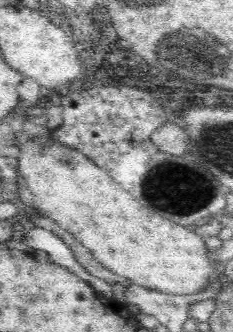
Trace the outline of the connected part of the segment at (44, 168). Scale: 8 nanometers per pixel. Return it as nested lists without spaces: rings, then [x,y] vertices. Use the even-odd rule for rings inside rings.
[[[20,134],[21,138],[17,142],[16,146],[20,150],[20,155],[18,155],[18,166],[17,172],[21,175],[27,183],[28,190],[33,194],[34,199],[39,203],[39,207],[45,210],[48,217],[53,218],[53,221],[65,231],[68,231],[75,239],[78,239],[84,247],[87,247],[92,255],[106,268],[114,273],[128,279],[132,284],[138,284],[142,287],[147,287],[148,289],[154,289],[162,291],[164,293],[172,295],[190,295],[192,293],[198,293],[202,291],[206,286],[208,281],[211,281],[213,276],[217,273],[217,268],[214,265],[212,251],[206,246],[205,238],[196,234],[191,229],[187,229],[185,226],[178,226],[168,219],[162,219],[158,215],[152,215],[146,207],[142,207],[130,193],[126,193],[116,181],[110,177],[108,172],[104,171],[102,168],[98,167],[94,161],[91,161],[86,155],[82,155],[78,159],[78,163],[70,163],[70,161],[60,161],[60,159],[54,159],[50,157],[44,147],[40,147],[38,143],[34,143],[34,138],[30,138],[28,134]]]

